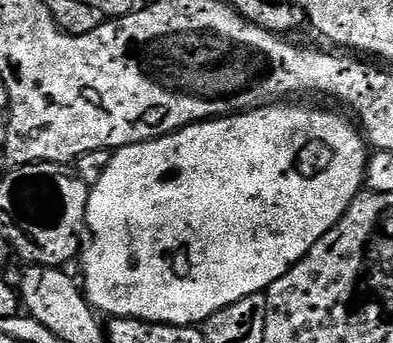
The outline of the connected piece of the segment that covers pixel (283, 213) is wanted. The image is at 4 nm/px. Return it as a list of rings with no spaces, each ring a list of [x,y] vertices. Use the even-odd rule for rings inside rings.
[[[278,100],[273,104],[259,106],[256,110],[231,114],[227,117],[216,118],[208,122],[193,122],[192,125],[185,126],[182,130],[177,130],[175,134],[165,134],[163,138],[154,138],[151,142],[141,142],[140,144],[124,146],[122,149],[111,153],[110,163],[104,172],[104,176],[100,176],[100,180],[90,192],[88,208],[86,209],[88,245],[85,247],[84,253],[80,258],[80,262],[83,262],[82,274],[86,277],[86,282],[84,281],[84,293],[90,305],[94,307],[99,315],[109,316],[110,318],[139,318],[145,322],[163,322],[169,326],[198,326],[206,322],[208,316],[220,312],[220,308],[228,308],[228,304],[236,304],[236,300],[244,300],[244,296],[263,293],[273,282],[280,280],[280,276],[284,276],[290,271],[314,247],[316,240],[320,240],[320,236],[327,234],[342,219],[342,214],[345,210],[354,203],[355,198],[359,194],[363,193],[366,180],[366,164],[368,161],[368,143],[363,137],[361,129],[345,113],[342,113],[343,115],[333,114],[330,110],[317,110],[314,106],[301,106],[300,103],[292,101],[296,100]]]

